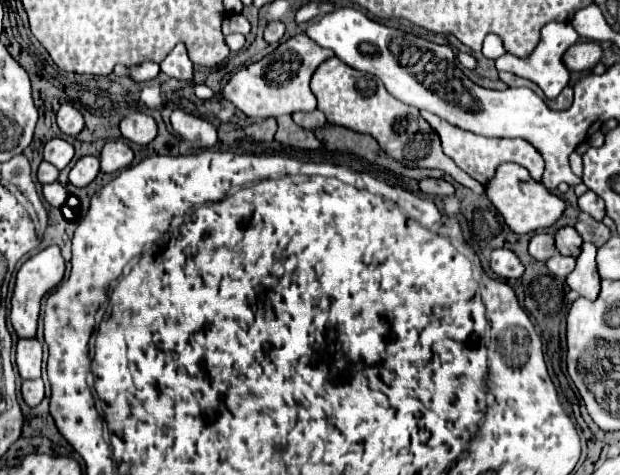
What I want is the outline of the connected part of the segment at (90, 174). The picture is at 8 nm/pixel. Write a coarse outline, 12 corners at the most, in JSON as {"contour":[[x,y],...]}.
{"contour":[[87,155],[75,163],[69,181],[87,187],[99,173],[99,159]]}

